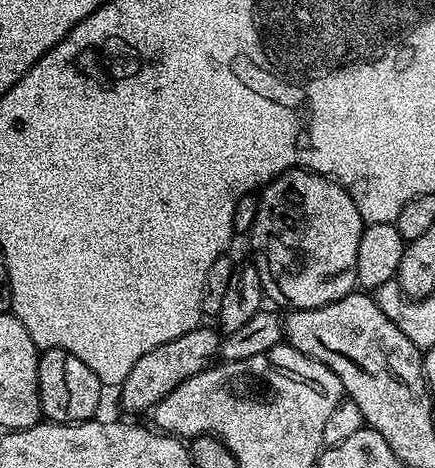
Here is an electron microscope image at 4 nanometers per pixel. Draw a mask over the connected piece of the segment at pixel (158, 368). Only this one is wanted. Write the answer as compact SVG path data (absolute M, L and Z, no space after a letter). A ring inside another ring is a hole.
M199 327L188 331L188 335L180 335L180 339L172 339L172 343L160 343L160 347L152 347L148 355L140 355L140 360L132 371L128 371L128 379L120 386L122 405L130 413L153 411L184 379L192 379L200 371L210 368L212 362L220 353L220 333L217 328L205 329ZM214 357L214 358L213 358Z

